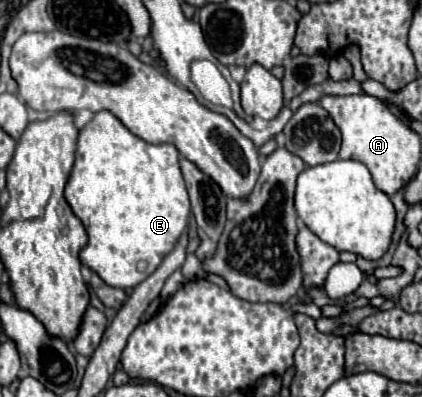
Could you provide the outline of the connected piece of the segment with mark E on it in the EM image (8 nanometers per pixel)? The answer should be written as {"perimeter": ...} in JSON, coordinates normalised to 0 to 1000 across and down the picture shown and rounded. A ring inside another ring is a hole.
{"perimeter":[[[227,282],[223,297],[190,327],[180,408],[156,458],[156,509],[204,574],[209,615],[190,635],[194,665],[223,680],[256,720],[318,725],[351,700],[384,650],[412,625],[436,584],[450,539],[450,504],[436,448],[422,418],[422,378],[408,363],[351,363],[318,343],[265,282]],[[327,660],[346,660],[346,680],[327,680]]]}

